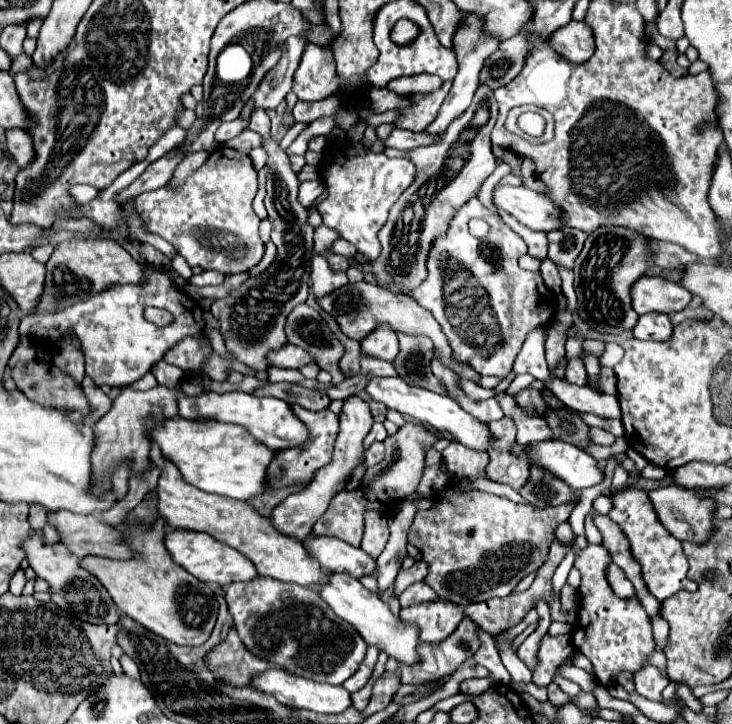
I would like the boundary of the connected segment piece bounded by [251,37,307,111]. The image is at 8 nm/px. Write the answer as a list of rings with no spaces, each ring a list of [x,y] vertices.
[[[289,37],[283,43],[283,57],[275,65],[275,69],[271,69],[267,77],[263,77],[263,81],[259,83],[259,89],[251,95],[253,111],[275,109],[287,97],[287,93],[293,87],[293,75],[295,75],[295,69],[299,67],[305,45],[307,45],[305,37]]]

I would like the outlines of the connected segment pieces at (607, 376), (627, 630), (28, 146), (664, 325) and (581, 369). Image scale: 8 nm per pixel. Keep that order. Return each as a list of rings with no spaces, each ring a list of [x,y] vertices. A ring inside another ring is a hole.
[[[601,367],[601,379],[599,379],[599,383],[601,383],[601,389],[605,391],[605,393],[611,393],[611,395],[617,395],[617,387],[615,387],[615,373],[613,373],[613,369],[609,369],[609,367]]]
[[[589,545],[575,559],[575,567],[581,571],[583,581],[579,587],[581,601],[577,611],[577,625],[573,627],[573,643],[575,649],[585,653],[585,657],[593,663],[597,681],[601,685],[615,683],[621,669],[631,673],[639,671],[655,649],[649,615],[639,603],[635,605],[635,601],[623,601],[613,593],[605,577],[607,563],[611,563],[611,557],[603,545]]]
[[[21,129],[7,131],[7,149],[15,157],[15,161],[17,161],[19,167],[31,165],[31,157],[35,157],[31,135],[25,133],[25,131],[21,131]]]
[[[663,313],[641,315],[633,329],[635,339],[649,339],[649,341],[669,341],[671,333],[673,333],[673,325],[669,321],[669,315]]]
[[[581,357],[569,360],[566,369],[565,378],[568,382],[585,386],[587,380],[587,373]]]

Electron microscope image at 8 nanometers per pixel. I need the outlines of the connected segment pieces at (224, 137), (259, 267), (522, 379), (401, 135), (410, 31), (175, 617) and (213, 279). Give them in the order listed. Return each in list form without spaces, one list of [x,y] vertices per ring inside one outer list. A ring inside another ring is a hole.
[[[235,119],[235,121],[231,121],[231,123],[223,123],[217,131],[215,131],[215,141],[217,143],[227,143],[229,139],[233,139],[235,135],[239,135],[245,127],[249,125],[249,119]]]
[[[269,241],[265,244],[265,253],[262,258],[262,260],[257,264],[255,267],[253,267],[250,271],[249,274],[252,277],[256,277],[257,275],[260,275],[275,261],[275,257],[277,256],[277,251],[276,247],[273,244],[272,241]]]
[[[520,374],[515,377],[515,379],[509,385],[507,392],[511,392],[511,396],[515,395],[519,392],[519,389],[523,389],[529,385],[529,383],[533,383],[535,379],[531,377],[529,374]]]
[[[393,129],[391,135],[385,139],[385,145],[393,147],[393,149],[401,149],[401,151],[411,151],[415,147],[439,143],[441,139],[443,139],[443,135],[435,137],[435,135],[429,135],[427,131],[413,133],[413,131],[405,131],[405,129]]]
[[[397,21],[393,31],[391,31],[391,41],[397,43],[397,45],[407,45],[411,43],[415,37],[419,35],[419,27],[413,23],[413,21]]]
[[[157,519],[149,531],[143,527],[127,527],[125,533],[131,537],[129,543],[139,551],[139,557],[129,561],[85,557],[81,559],[81,565],[105,585],[119,611],[149,631],[173,641],[175,645],[205,643],[215,627],[219,603],[207,583],[195,579],[181,565],[173,563],[169,551],[163,545],[163,519]]]
[[[204,271],[200,274],[193,275],[190,278],[192,285],[203,287],[207,285],[219,285],[224,281],[224,275],[217,271]]]

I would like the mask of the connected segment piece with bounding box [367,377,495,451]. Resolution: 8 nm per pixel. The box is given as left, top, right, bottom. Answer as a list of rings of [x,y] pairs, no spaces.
[[[385,377],[385,379],[371,379],[369,385],[367,385],[367,393],[387,405],[389,409],[395,409],[403,415],[411,415],[415,419],[421,419],[421,421],[427,421],[431,423],[433,427],[437,427],[439,431],[449,431],[459,443],[463,443],[465,447],[471,447],[471,449],[479,449],[479,451],[487,451],[487,447],[491,443],[495,443],[495,439],[491,437],[489,429],[485,423],[481,421],[473,421],[469,413],[465,413],[455,401],[451,401],[449,397],[443,397],[443,395],[437,395],[437,393],[431,393],[427,389],[421,389],[421,387],[409,387],[401,377]]]

